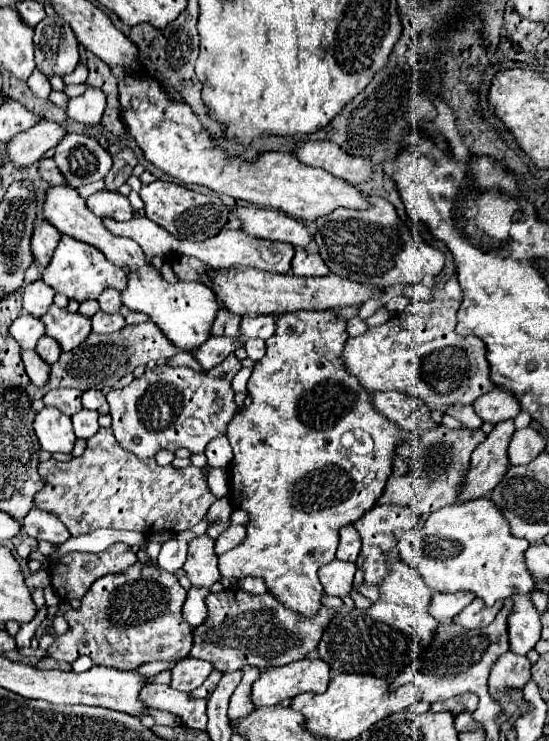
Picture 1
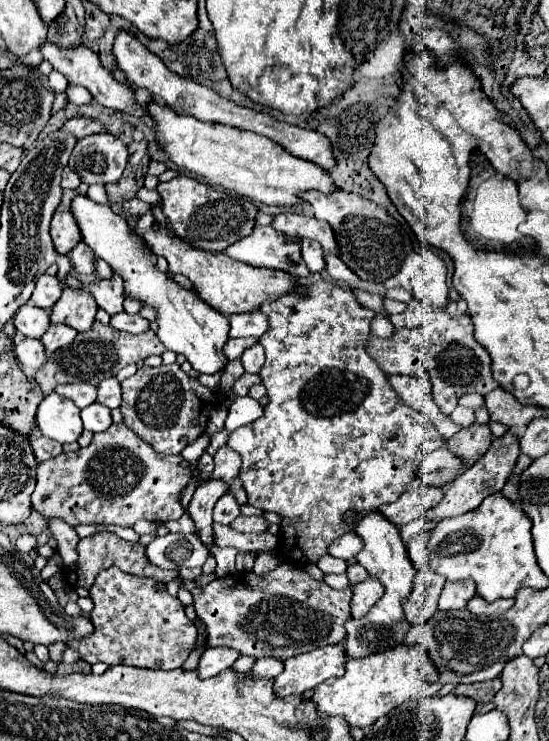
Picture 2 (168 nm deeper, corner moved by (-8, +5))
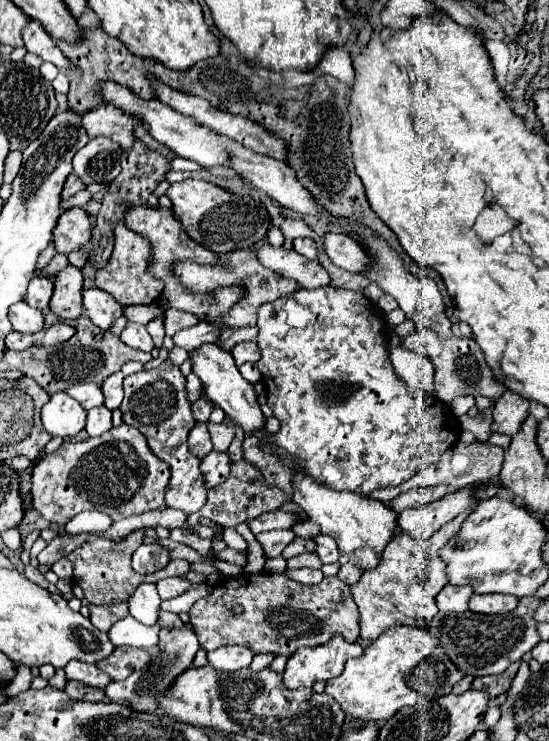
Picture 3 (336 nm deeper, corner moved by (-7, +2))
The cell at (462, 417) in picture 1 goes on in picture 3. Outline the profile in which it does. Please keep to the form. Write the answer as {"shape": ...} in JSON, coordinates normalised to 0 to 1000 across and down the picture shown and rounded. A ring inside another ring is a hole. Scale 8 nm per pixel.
{"shape":[[[838,534],[823,543],[823,559],[827,561],[842,561],[849,559],[856,551],[863,548],[863,534]]]}

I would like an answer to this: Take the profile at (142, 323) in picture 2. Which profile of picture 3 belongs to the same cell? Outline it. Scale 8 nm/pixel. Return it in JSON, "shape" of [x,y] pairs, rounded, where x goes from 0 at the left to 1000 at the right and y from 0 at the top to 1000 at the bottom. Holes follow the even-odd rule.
{"shape":[[[233,435],[233,437],[230,437],[230,443],[222,445],[219,456],[222,456],[222,462],[226,462],[226,464],[233,464],[233,467],[240,467],[240,470],[248,470],[248,472],[273,475],[273,472],[281,470],[277,456],[273,456],[273,451],[270,451],[266,440],[248,437],[248,435]]]}

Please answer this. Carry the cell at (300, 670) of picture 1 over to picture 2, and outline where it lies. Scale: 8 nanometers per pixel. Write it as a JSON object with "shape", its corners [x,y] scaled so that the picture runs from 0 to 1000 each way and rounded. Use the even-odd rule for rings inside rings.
{"shape":[[[617,868],[617,870],[596,870],[596,873],[585,873],[585,876],[574,876],[574,879],[563,879],[556,884],[541,884],[541,887],[530,887],[519,892],[519,903],[508,914],[501,914],[501,922],[497,922],[497,930],[505,935],[505,941],[523,941],[523,938],[548,938],[556,935],[559,930],[574,930],[581,922],[588,922],[592,916],[603,916],[603,914],[621,914],[628,908],[628,873]]]}

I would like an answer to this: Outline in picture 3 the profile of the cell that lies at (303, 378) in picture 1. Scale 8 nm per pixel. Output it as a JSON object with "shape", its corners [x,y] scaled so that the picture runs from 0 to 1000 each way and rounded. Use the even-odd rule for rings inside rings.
{"shape":[[[608,386],[576,391],[546,389],[521,402],[474,413],[466,459],[474,467],[470,499],[485,516],[488,548],[510,567],[510,580],[503,586],[488,586],[481,580],[452,583],[441,599],[441,618],[477,637],[488,656],[517,661],[517,667],[532,675],[536,640],[528,629],[539,623],[546,634],[605,661],[612,659],[670,669],[703,656],[729,656],[765,632],[772,632],[772,626],[794,623],[801,610],[816,607],[834,594],[838,575],[812,545],[801,545],[801,540],[791,534],[743,534],[736,518],[729,518],[714,502],[707,472],[696,467],[703,453],[707,440],[699,437],[689,413],[678,410],[659,394],[645,391],[619,391]],[[474,596],[488,596],[499,605],[517,605],[528,621],[506,618],[503,613],[485,613],[477,605],[470,605]]]}

